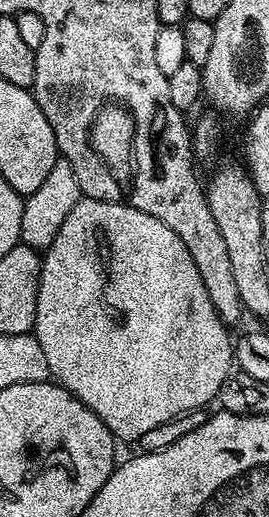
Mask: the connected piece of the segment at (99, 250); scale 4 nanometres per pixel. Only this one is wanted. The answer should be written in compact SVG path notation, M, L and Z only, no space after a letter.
M58 157L47 180L43 180L43 184L35 188L35 192L24 199L24 203L21 242L32 250L43 252L32 333L39 340L39 348L43 348L43 356L47 356L47 368L52 381L75 395L84 406L91 408L91 412L103 420L118 443L140 443L142 436L158 424L167 424L167 420L175 420L175 416L208 407L208 402L212 403L216 399L221 385L229 379L234 369L235 342L232 337L229 339L230 329L215 312L211 296L207 296L207 288L203 288L199 268L195 268L195 260L191 252L187 252L187 244L183 244L183 240L179 240L179 236L175 236L175 232L171 232L163 220L155 220L155 216L139 212L139 208L128 201L104 202L84 197L79 188L79 180L75 180L75 168L71 168L71 164L67 164L63 157Z

